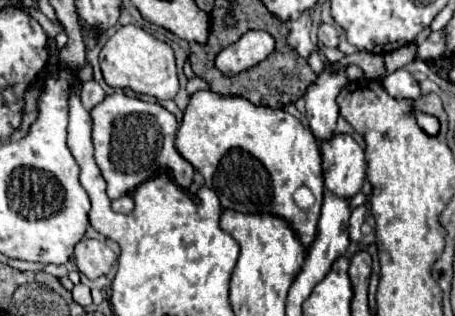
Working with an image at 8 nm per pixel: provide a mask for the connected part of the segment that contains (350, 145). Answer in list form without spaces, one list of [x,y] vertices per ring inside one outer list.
[[[334,133],[328,143],[320,143],[322,175],[326,189],[340,197],[352,197],[360,191],[366,175],[364,149],[352,135]]]

